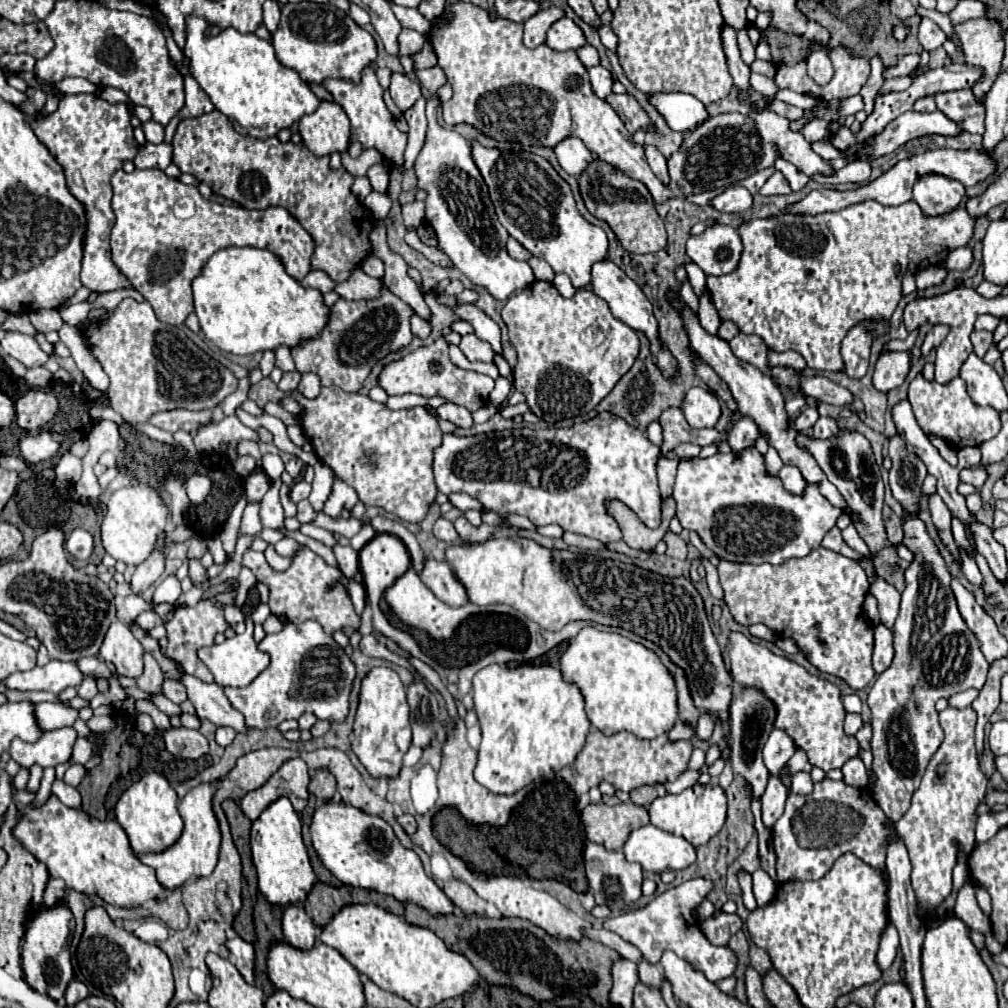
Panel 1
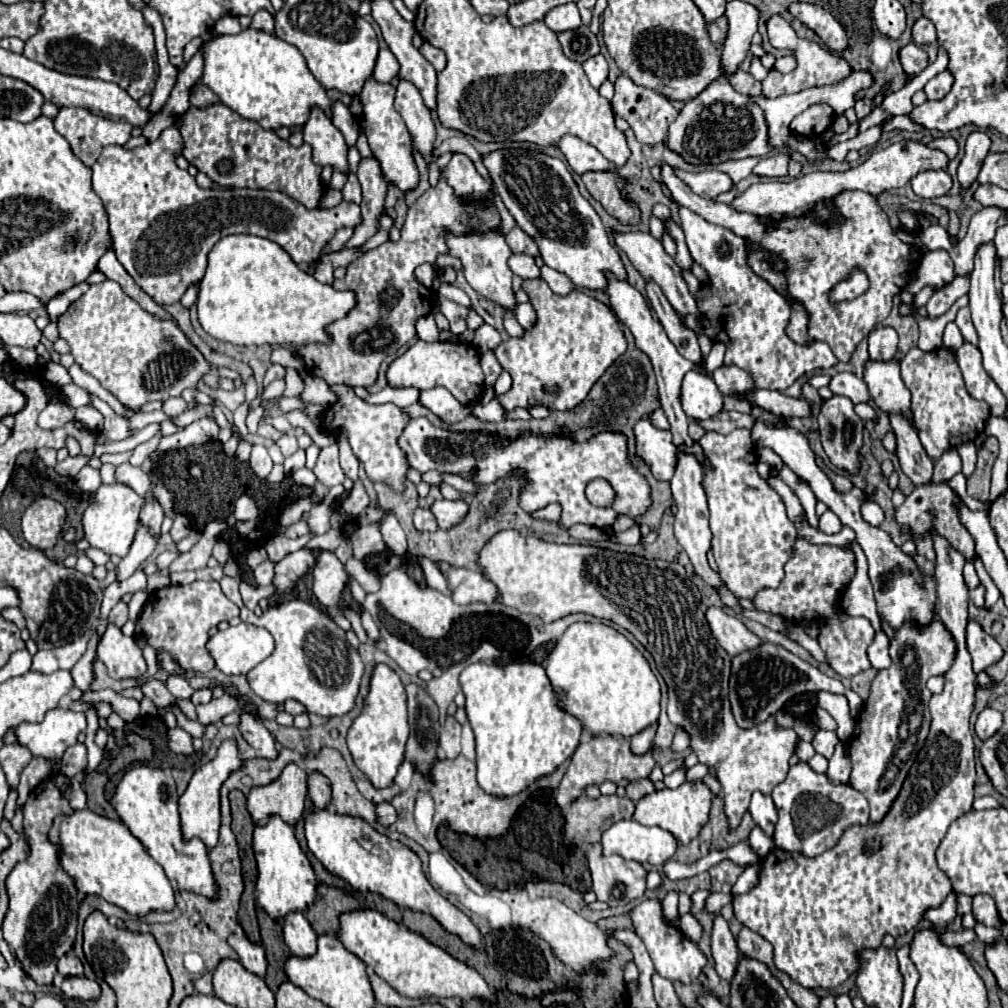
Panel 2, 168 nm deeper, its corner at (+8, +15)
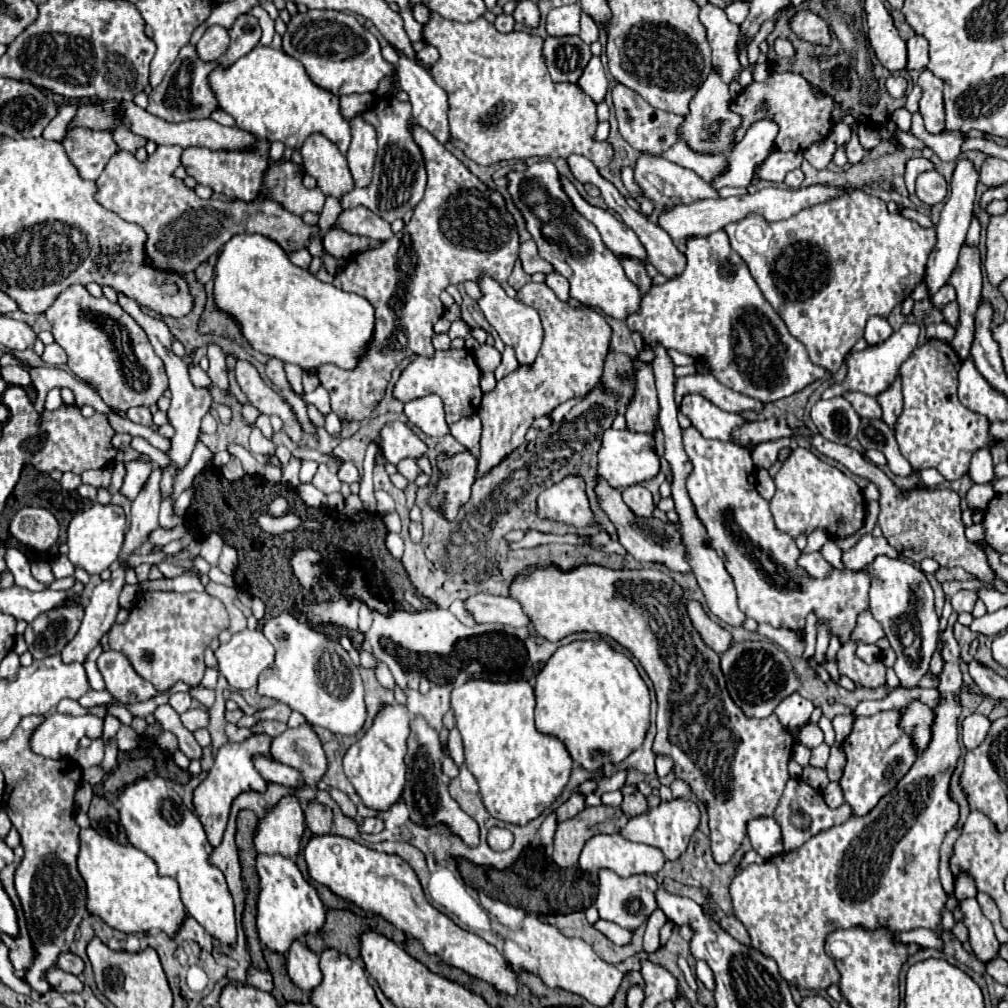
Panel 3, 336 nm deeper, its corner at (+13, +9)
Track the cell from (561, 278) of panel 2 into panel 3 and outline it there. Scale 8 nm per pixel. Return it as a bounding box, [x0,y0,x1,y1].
[547,272,569,302]

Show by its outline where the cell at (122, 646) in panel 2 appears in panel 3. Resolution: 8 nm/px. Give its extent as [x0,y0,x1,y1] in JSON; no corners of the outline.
[97,650,157,704]

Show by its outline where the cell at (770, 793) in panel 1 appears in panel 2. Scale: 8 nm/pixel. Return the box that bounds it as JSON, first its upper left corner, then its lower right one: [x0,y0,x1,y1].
[748,792,778,836]

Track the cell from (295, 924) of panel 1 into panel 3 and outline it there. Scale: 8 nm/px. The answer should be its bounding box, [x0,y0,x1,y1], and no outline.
[287,942,323,994]

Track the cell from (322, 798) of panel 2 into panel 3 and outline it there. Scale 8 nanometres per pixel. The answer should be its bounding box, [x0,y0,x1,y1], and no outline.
[305,804,331,836]

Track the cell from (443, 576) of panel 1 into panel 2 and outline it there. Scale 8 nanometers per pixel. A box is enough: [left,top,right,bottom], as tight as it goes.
[438,562,498,604]

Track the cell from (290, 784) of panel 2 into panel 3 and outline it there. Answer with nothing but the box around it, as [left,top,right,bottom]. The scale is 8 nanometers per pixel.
[255,796,303,860]

